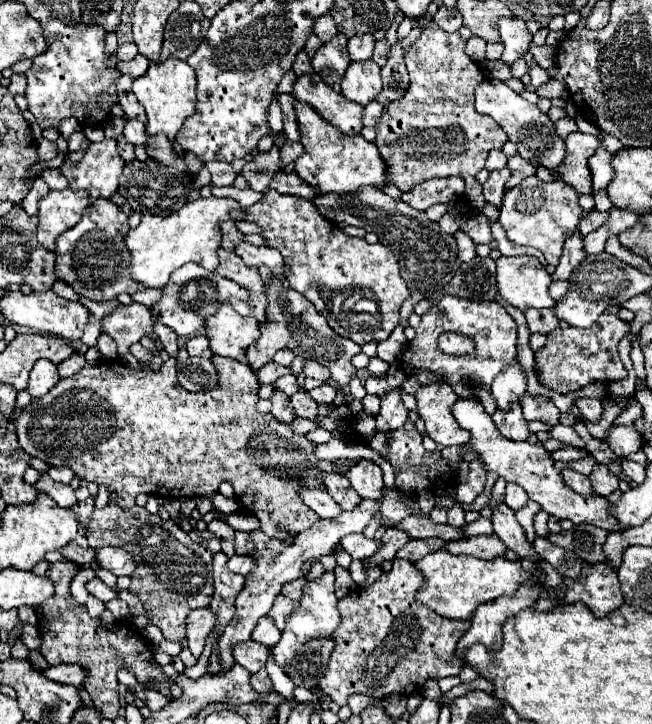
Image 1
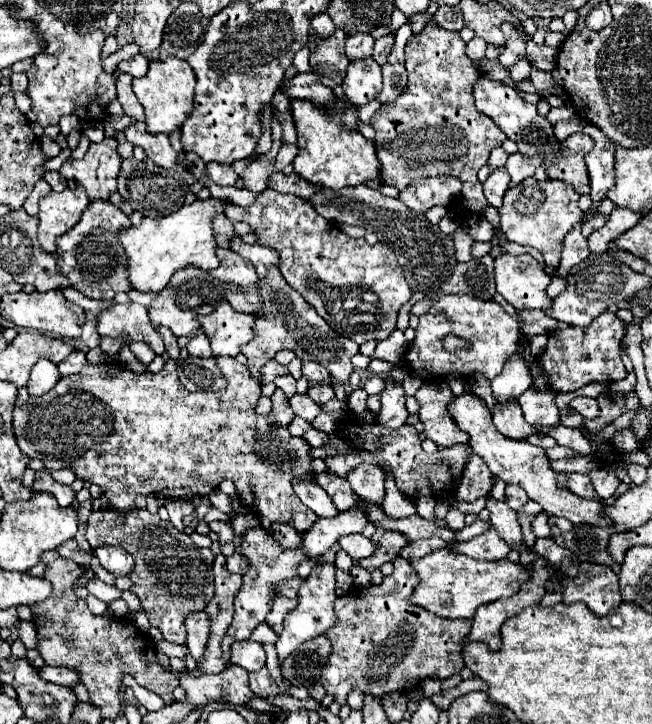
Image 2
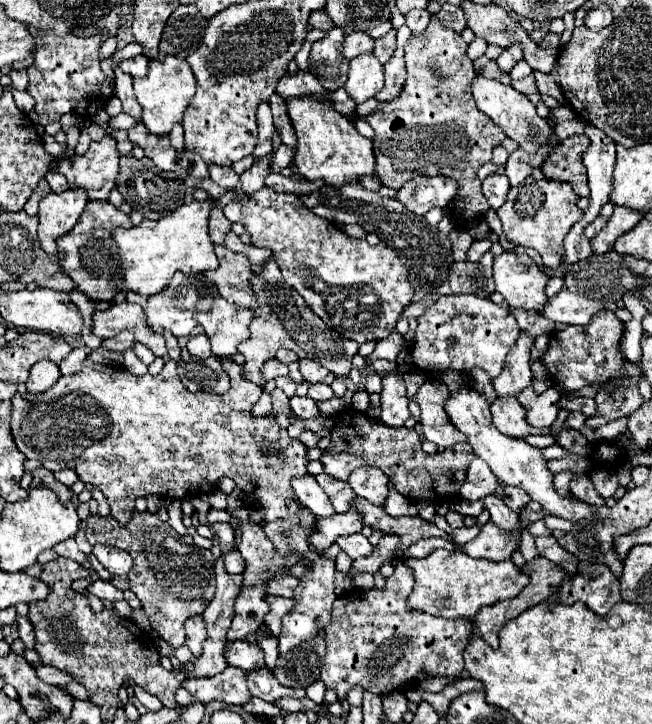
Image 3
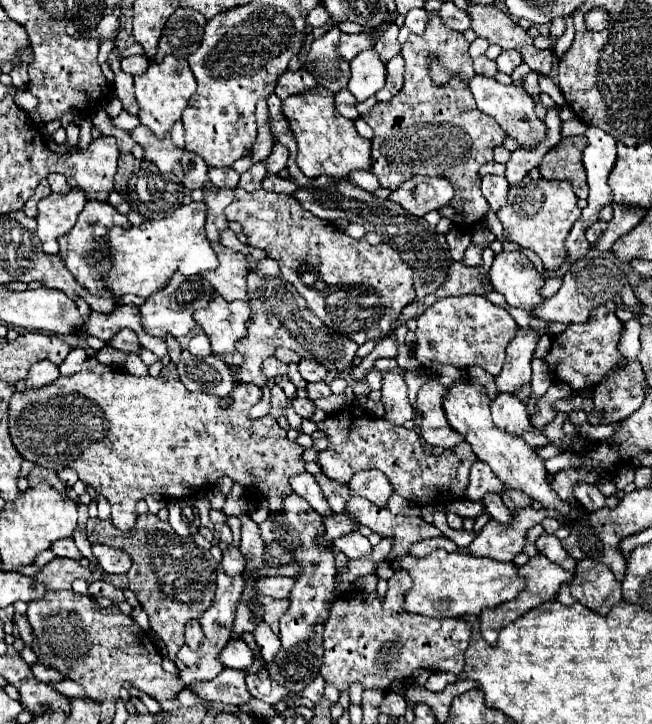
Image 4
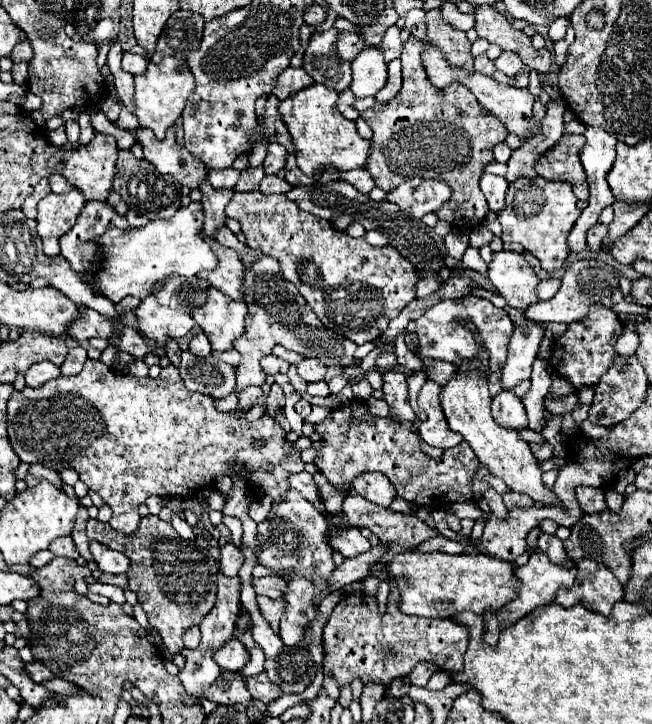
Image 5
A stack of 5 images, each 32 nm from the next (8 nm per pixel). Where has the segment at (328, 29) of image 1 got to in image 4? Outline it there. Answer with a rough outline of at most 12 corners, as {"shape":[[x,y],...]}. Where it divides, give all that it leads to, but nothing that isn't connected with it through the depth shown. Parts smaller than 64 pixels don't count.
{"shape":[[324,6],[312,8],[308,12],[306,22],[318,28],[324,26],[328,12]]}

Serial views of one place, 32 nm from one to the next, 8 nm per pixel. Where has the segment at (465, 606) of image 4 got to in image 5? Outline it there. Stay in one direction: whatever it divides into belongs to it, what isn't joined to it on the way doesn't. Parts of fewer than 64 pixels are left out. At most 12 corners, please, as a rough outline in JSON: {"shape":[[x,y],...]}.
{"shape":[[404,552],[386,564],[400,612],[496,612],[514,566],[484,554]]}

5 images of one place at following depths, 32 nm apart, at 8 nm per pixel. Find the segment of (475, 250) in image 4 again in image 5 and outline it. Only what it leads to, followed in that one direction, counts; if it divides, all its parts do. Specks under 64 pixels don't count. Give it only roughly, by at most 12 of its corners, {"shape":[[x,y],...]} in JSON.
{"shape":[[469,246],[462,262],[467,268],[484,276],[488,266],[477,248]]}

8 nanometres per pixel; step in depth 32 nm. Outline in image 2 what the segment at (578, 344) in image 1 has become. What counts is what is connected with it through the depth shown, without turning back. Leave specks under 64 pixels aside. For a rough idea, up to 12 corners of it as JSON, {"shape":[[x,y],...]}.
{"shape":[[626,324],[554,330],[538,364],[556,392],[626,376]]}

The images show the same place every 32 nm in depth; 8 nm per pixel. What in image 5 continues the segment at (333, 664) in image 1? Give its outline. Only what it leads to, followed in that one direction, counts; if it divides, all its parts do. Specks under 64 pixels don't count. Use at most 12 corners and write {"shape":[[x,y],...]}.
{"shape":[[348,594],[324,626],[338,684],[462,668],[468,628]]}

